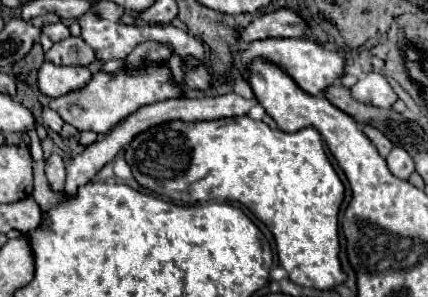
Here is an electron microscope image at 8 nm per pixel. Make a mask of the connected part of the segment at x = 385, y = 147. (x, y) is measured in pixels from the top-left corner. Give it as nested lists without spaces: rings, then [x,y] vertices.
[[[364,125],[364,127],[362,127],[362,131],[364,131],[364,135],[374,143],[374,147],[378,149],[378,153],[380,153],[382,157],[386,157],[386,155],[390,153],[392,143],[390,143],[390,139],[388,139],[388,137],[384,137],[378,129],[374,129],[372,125]]]

